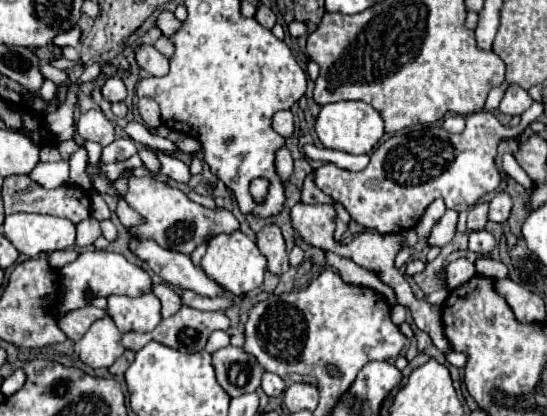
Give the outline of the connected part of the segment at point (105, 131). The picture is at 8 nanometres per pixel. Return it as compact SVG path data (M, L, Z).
M92 109L84 113L76 123L76 131L86 141L96 141L102 147L114 141L114 123L106 119L106 115L100 109Z

